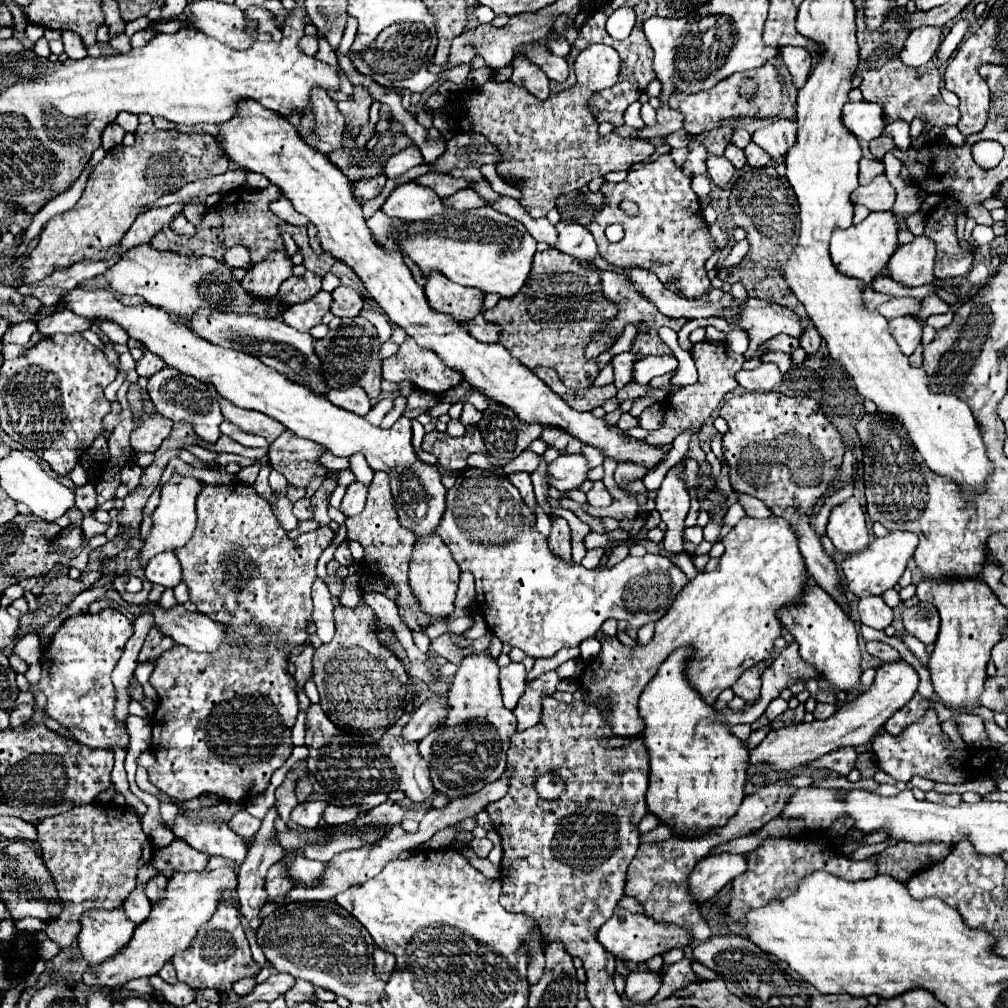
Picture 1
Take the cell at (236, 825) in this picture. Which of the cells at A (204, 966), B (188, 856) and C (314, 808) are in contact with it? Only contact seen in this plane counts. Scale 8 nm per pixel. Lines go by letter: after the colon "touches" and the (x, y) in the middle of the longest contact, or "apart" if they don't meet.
A: apart
B: apart
C: apart

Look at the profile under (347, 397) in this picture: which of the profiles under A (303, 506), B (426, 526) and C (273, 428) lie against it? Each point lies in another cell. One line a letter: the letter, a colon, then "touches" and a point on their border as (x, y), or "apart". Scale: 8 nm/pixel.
A: apart
B: touches (343, 408)
C: apart

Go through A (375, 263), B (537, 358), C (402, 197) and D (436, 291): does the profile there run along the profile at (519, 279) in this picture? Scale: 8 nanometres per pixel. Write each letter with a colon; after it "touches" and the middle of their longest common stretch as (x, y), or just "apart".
A: touches (377, 243)
B: touches (529, 273)
C: touches (412, 220)
D: touches (456, 283)

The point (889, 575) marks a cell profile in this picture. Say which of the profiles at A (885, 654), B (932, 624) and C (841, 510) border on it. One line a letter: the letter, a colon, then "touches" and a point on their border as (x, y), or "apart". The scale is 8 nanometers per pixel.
A: apart
B: apart
C: touches (861, 549)

